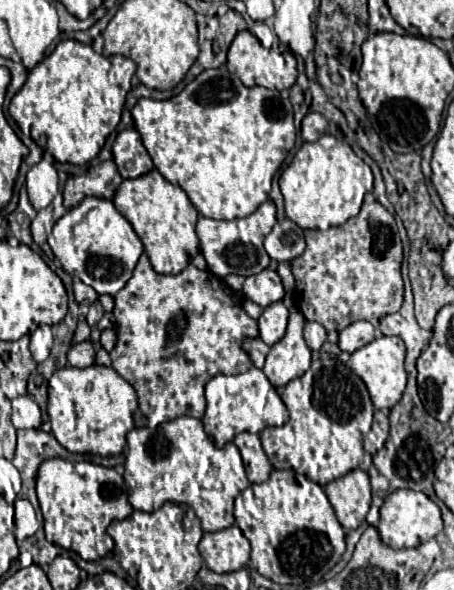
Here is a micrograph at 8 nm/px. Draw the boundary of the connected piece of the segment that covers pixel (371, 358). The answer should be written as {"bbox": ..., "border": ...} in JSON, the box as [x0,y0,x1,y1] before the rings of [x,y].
{"bbox":[348,336,406,410],"border":[[[378,336],[374,342],[370,342],[368,346],[362,346],[360,350],[356,350],[350,356],[348,366],[364,380],[364,384],[370,392],[370,398],[374,400],[376,410],[392,408],[394,404],[398,404],[402,400],[402,394],[406,388],[404,356],[406,356],[406,346],[398,336]]]}

